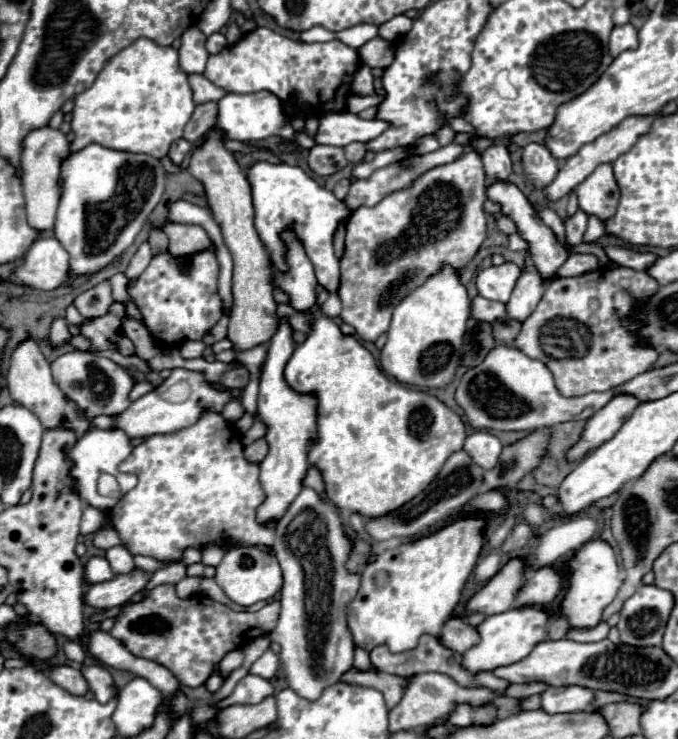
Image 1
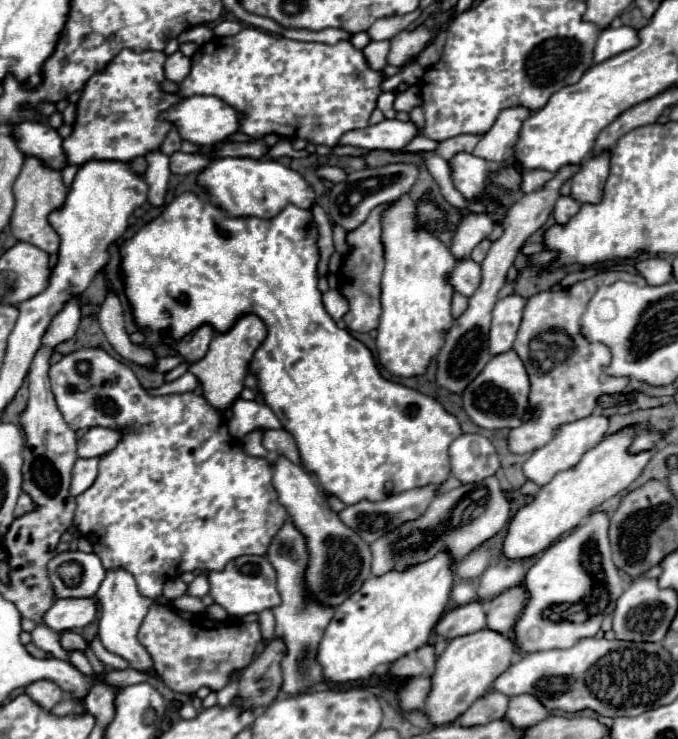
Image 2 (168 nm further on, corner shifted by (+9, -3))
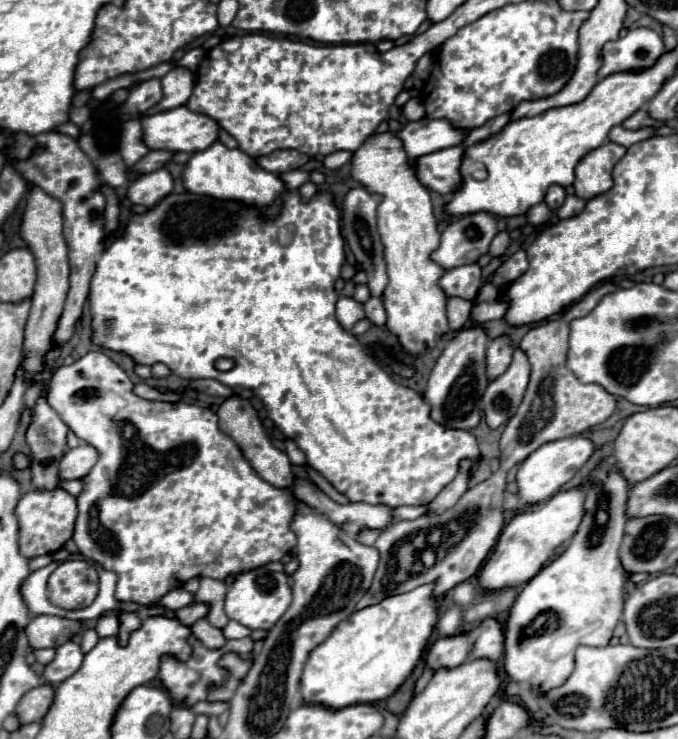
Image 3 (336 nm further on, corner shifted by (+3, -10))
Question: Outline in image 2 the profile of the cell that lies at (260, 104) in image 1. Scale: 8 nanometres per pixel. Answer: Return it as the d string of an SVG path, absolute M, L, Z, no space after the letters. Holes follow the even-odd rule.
M190 96L184 98L176 108L164 112L164 118L174 122L184 140L190 140L200 146L216 146L238 132L244 114L240 114L236 108L232 108L216 96Z

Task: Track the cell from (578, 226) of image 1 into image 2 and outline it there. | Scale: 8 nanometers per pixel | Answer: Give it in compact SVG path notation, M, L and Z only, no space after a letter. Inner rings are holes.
M560 196L560 200L554 206L554 220L556 224L564 226L568 224L568 220L580 210L580 204L576 200L572 200L570 196Z

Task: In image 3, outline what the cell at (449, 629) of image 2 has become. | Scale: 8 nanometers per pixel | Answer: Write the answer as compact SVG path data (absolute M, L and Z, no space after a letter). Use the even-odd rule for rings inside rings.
M454 635L454 637L440 637L426 655L426 665L432 671L438 671L442 667L454 669L462 663L466 663L470 653L470 641L468 635Z

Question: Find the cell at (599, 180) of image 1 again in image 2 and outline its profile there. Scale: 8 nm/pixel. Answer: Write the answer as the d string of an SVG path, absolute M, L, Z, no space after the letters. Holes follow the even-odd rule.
M608 152L586 158L580 172L572 178L572 198L580 204L600 204L604 194L604 182L608 178L608 166Z

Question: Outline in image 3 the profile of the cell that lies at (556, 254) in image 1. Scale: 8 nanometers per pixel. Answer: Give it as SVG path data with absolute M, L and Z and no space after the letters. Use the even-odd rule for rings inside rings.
M448 147L422 155L414 159L416 175L422 185L442 195L448 195L460 183L460 171L458 171L460 159L462 159L462 147Z

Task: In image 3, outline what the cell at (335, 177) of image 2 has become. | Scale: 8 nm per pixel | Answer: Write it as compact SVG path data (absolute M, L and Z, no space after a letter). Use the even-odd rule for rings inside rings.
M296 169L296 171L288 171L288 173L280 173L278 177L284 181L284 185L286 185L290 191L296 191L302 183L310 181L310 179L308 179L308 171L304 171L304 169Z

